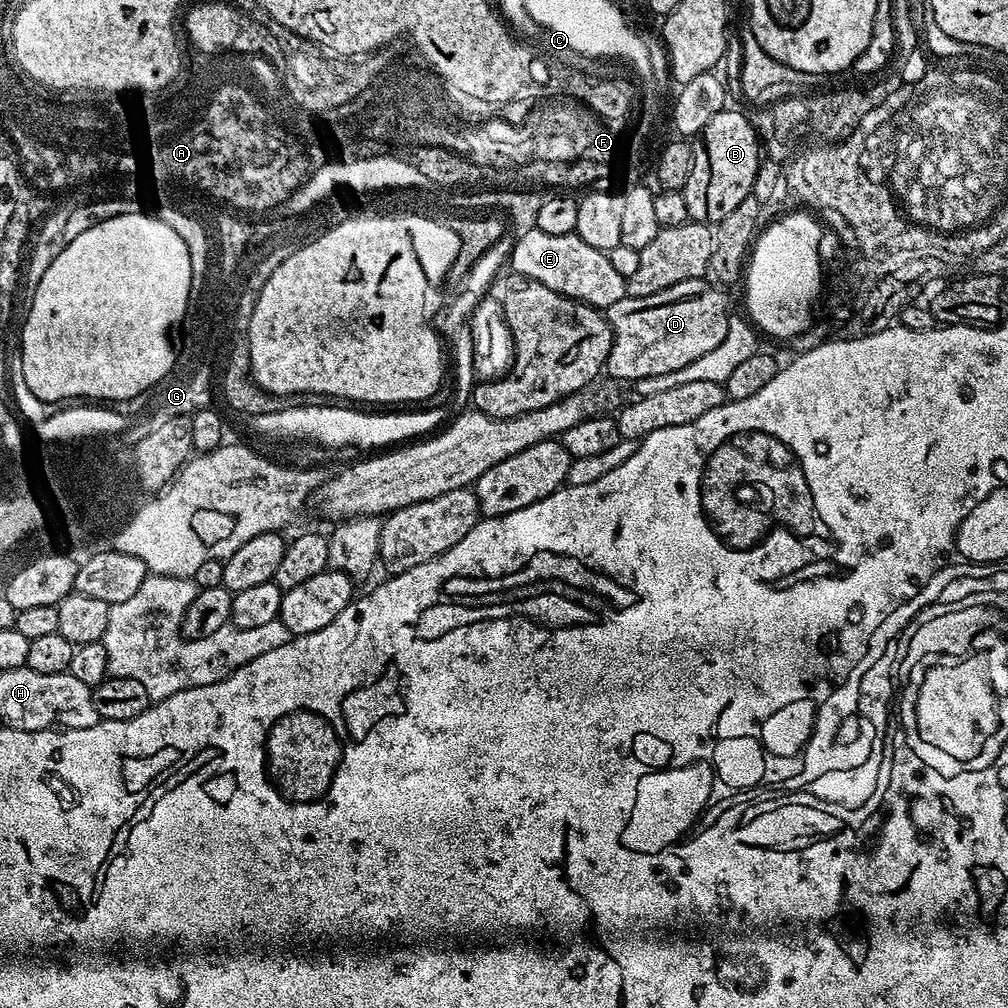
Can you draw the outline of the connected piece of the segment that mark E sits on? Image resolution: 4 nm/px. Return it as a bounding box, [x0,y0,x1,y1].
[510,228,626,310]

